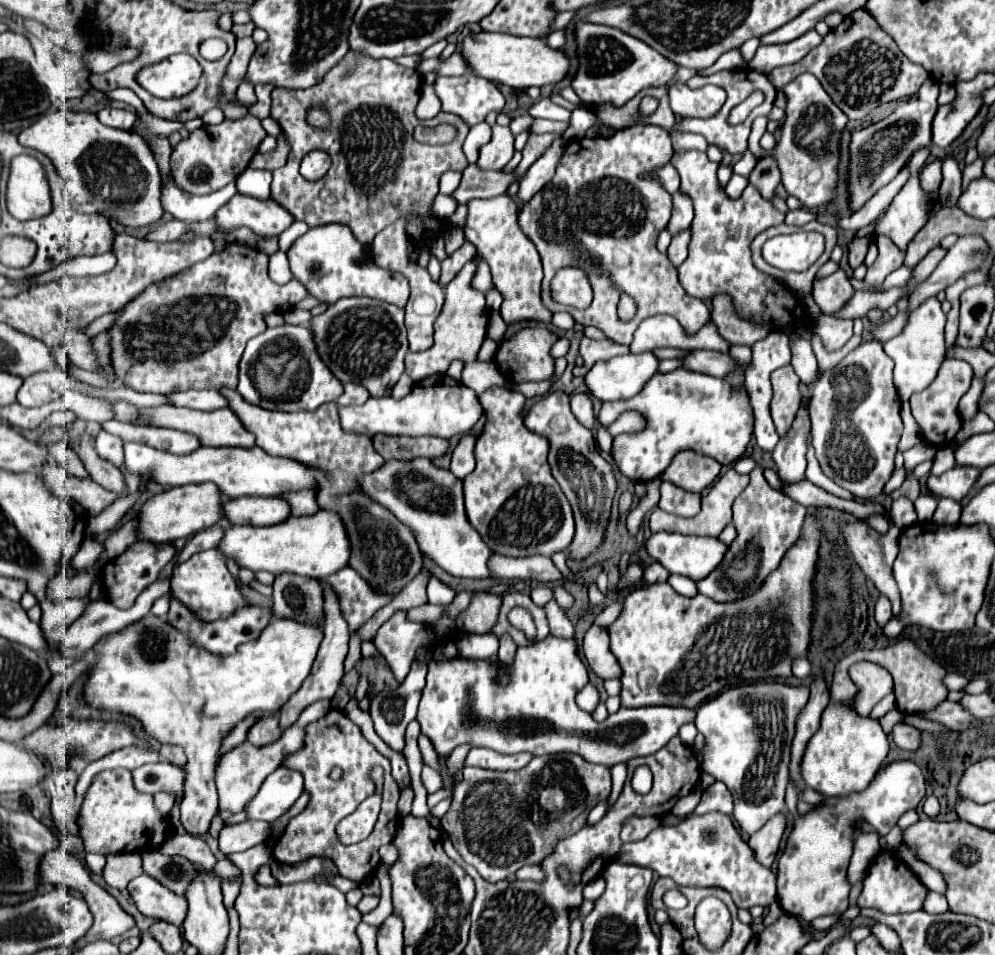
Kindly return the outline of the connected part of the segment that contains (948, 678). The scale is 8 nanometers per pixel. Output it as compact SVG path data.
M948 672L943 680L949 691L961 691L968 684L969 679L959 672Z

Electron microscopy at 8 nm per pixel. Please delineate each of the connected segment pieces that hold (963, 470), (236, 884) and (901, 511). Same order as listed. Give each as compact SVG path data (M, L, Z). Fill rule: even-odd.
M955 466L941 476L929 476L929 490L939 498L953 498L961 502L975 486L979 470L971 466Z
M237 876L235 880L221 880L223 884L223 888L221 888L221 892L223 892L223 902L225 902L225 906L229 908L229 906L233 906L233 902L235 902L235 898L239 896L239 888L241 888L241 876Z
M901 496L901 498L893 500L891 522L897 528L907 528L907 526L911 526L911 524L917 522L917 512L915 512L915 506L913 506L913 502L909 498Z

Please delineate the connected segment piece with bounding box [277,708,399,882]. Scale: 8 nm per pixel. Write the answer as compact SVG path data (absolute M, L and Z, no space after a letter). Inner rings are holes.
M333 708L323 718L319 718L317 722L311 722L307 726L305 742L303 742L301 750L287 754L283 758L281 766L293 768L303 774L303 780L305 780L303 788L309 794L309 804L301 814L291 818L291 822L285 828L285 834L277 840L277 860L291 864L297 860L305 860L309 856L329 856L337 864L341 876L357 880L357 882L365 882L381 862L379 852L377 852L379 846L389 844L393 840L393 834L399 824L399 814L397 814L399 788L397 788L397 782L391 778L389 760L383 754L379 754L371 742L365 740L365 736L361 734L361 728L357 724L349 722L349 718L345 718L345 714L341 710ZM333 766L343 768L343 772L345 772L343 780L333 782L329 778L329 772ZM373 766L385 768L379 822L375 824L375 828L367 840L363 840L361 844L345 846L339 842L337 834L335 834L335 826L343 816L355 812L359 802L363 802L367 796L371 796L375 792L375 784L369 782L369 778L367 778L367 774Z

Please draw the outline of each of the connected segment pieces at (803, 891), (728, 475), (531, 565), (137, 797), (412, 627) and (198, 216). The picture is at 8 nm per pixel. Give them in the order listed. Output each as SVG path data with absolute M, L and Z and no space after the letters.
M895 760L891 764L881 766L881 770L875 774L873 782L867 786L867 790L849 794L849 796L837 796L837 798L823 798L819 806L815 806L811 812L797 816L793 822L793 830L787 838L785 850L777 864L777 900L781 908L793 916L799 916L803 922L811 922L817 916L823 914L843 914L849 908L849 890L851 884L847 882L847 866L853 854L853 842L855 842L855 830L857 824L867 822L873 830L879 834L887 834L897 820L909 812L915 810L917 804L925 796L925 778L921 774L921 768L911 760Z
M727 470L711 488L709 492L703 496L703 508L697 516L693 518L681 518L681 516L673 516L673 514L667 514L663 512L661 508L655 508L651 512L651 518L649 518L649 526L651 526L651 532L657 532L657 530L669 530L669 532L679 532L679 534L693 534L693 536L717 536L729 522L731 522L731 504L733 500L743 492L743 488L747 486L749 482L749 476L741 476L737 474L735 470Z
M491 554L489 572L495 580L533 580L533 582L555 582L561 578L559 570L553 566L547 556L529 556L529 558L507 558L501 554Z
M125 768L99 772L89 790L83 796L77 814L79 834L85 840L87 852L111 854L111 852L133 852L137 848L151 850L157 848L167 836L169 816L163 816L153 806L153 796L141 794L133 788L131 772Z
M405 612L393 614L379 630L373 640L377 650L385 656L387 664L391 666L391 672L397 682L403 682L409 674L411 662L415 658L415 650L419 646L433 646L435 642L441 642L429 626L415 624L405 618Z
M169 178L161 186L161 204L163 210L169 210L175 218L183 222L201 222L213 218L213 214L235 194L237 194L237 186L235 182L229 182L229 186L213 194L193 196L193 194L185 194L181 188L175 186L175 180Z

